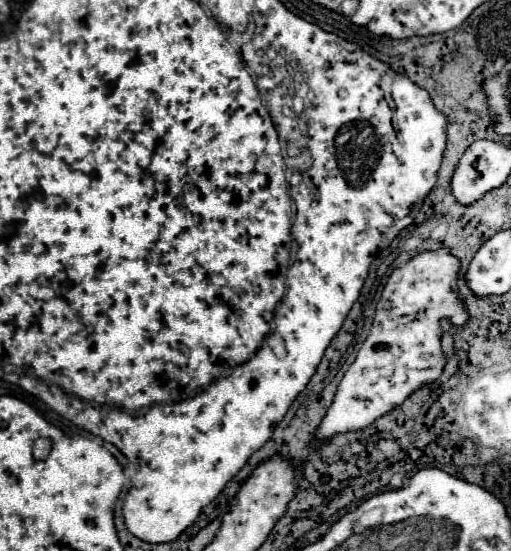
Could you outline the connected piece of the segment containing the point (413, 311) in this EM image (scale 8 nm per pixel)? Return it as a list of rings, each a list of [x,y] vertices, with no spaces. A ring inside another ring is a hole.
[[[448,247],[422,251],[392,271],[376,305],[370,335],[342,377],[328,413],[314,431],[320,443],[326,443],[338,433],[366,429],[382,415],[400,407],[408,395],[442,375],[446,365],[446,353],[440,345],[442,321],[466,325],[470,319],[462,297],[452,289],[458,271],[460,259]]]

